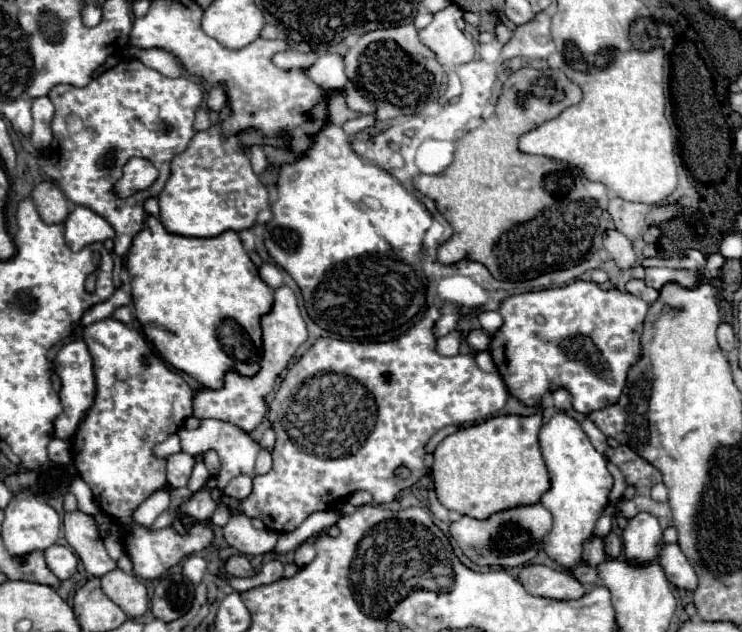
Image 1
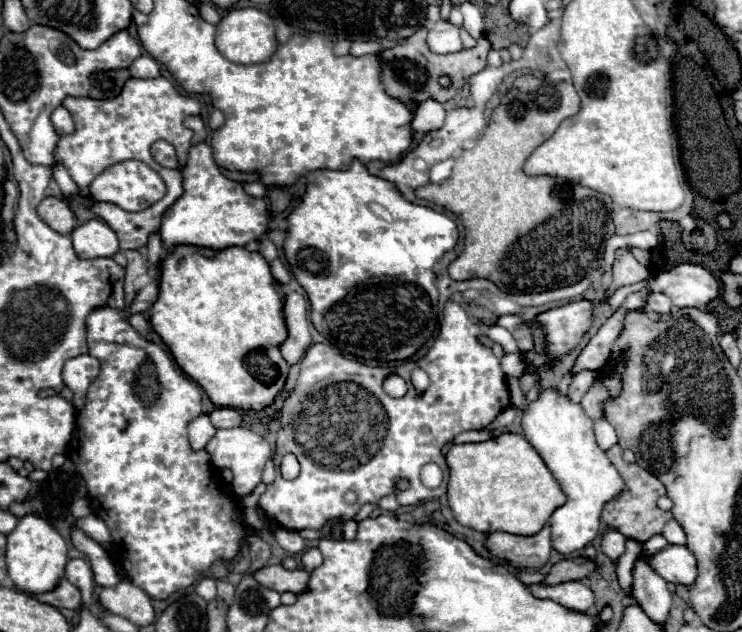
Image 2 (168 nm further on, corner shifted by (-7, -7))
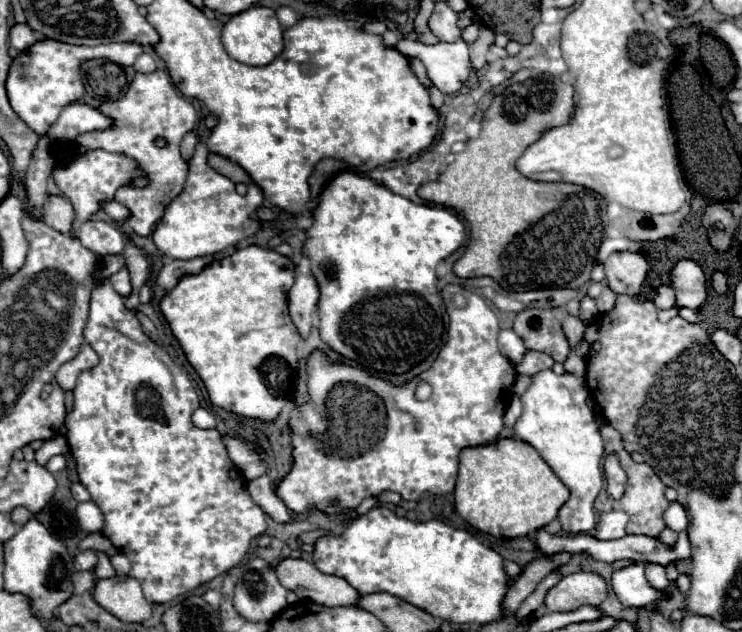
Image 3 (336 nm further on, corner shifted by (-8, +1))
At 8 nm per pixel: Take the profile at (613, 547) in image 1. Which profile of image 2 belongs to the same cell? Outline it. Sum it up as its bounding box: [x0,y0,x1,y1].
[602,530,626,560]

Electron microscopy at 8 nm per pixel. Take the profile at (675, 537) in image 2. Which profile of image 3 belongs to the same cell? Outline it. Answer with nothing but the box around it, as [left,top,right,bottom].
[663,502,689,532]

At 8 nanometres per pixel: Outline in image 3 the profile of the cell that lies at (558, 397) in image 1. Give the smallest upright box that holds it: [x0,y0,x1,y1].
[603,252,649,296]

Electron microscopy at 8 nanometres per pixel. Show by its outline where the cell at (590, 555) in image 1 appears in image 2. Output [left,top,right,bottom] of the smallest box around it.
[544,556,598,584]

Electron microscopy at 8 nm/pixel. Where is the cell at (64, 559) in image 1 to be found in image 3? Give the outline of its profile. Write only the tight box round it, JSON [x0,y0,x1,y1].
[75,550,97,570]

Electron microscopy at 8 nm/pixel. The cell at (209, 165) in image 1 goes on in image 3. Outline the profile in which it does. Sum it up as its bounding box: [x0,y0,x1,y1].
[153,142,263,260]

